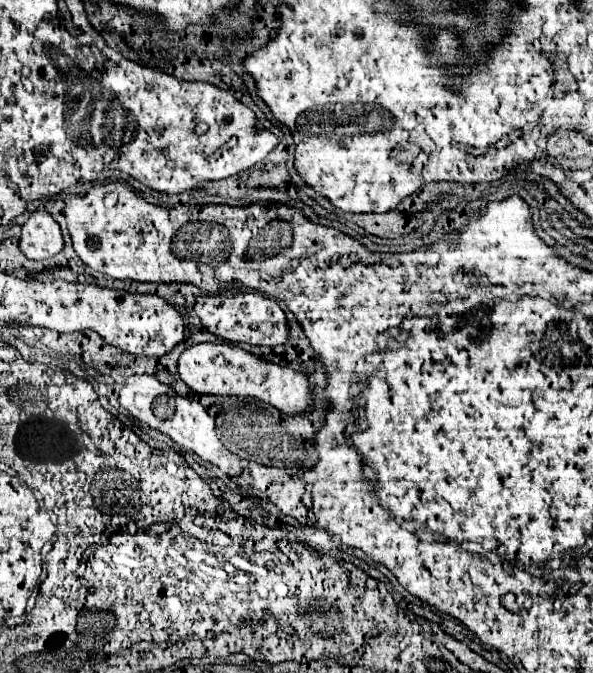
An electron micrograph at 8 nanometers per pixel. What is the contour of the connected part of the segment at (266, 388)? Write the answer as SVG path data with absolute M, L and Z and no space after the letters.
M200 343L186 347L178 359L178 375L198 395L254 397L286 415L304 415L312 409L312 389L304 373L264 361L238 345Z

